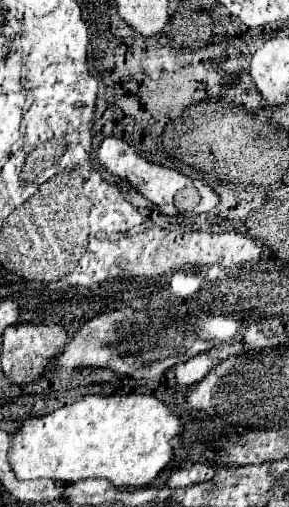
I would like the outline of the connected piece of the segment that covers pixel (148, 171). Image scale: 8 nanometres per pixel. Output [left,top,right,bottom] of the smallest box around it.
[98,137,220,215]

